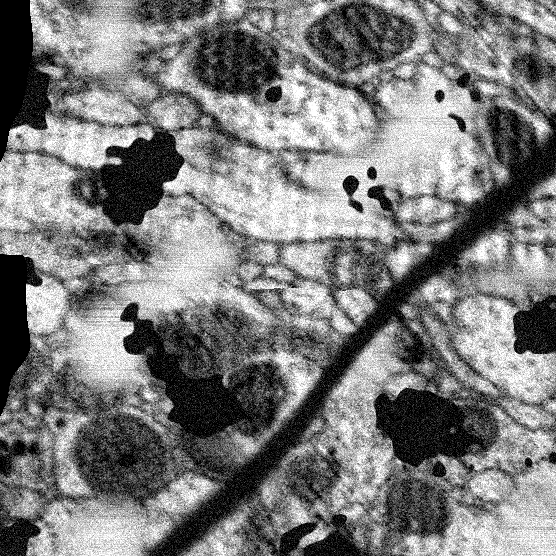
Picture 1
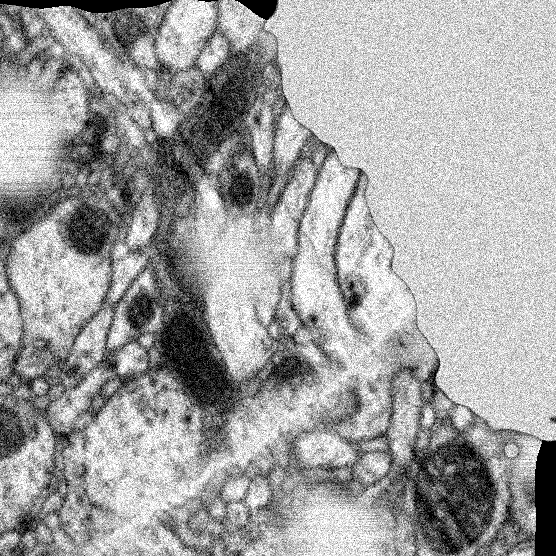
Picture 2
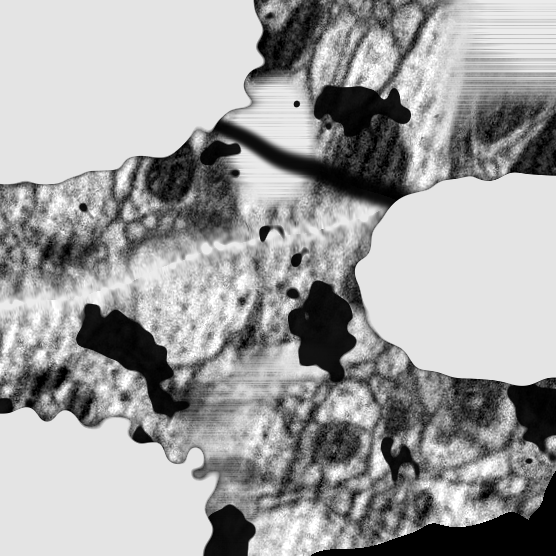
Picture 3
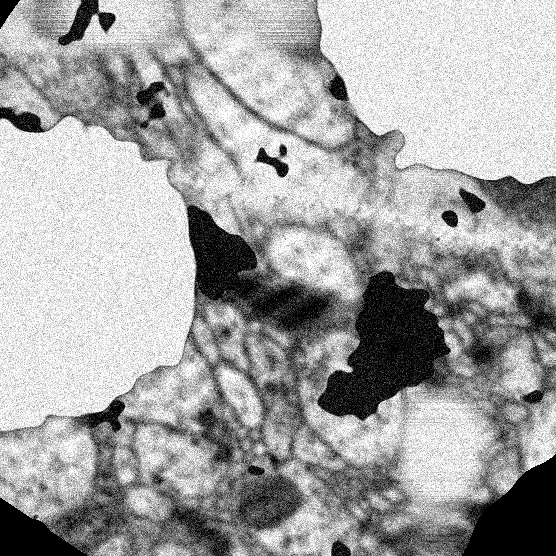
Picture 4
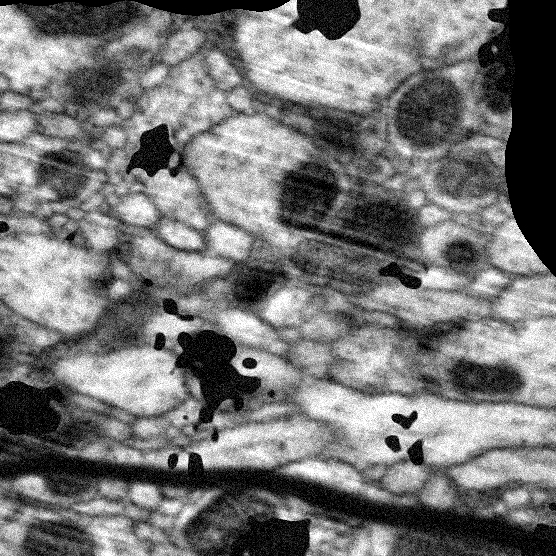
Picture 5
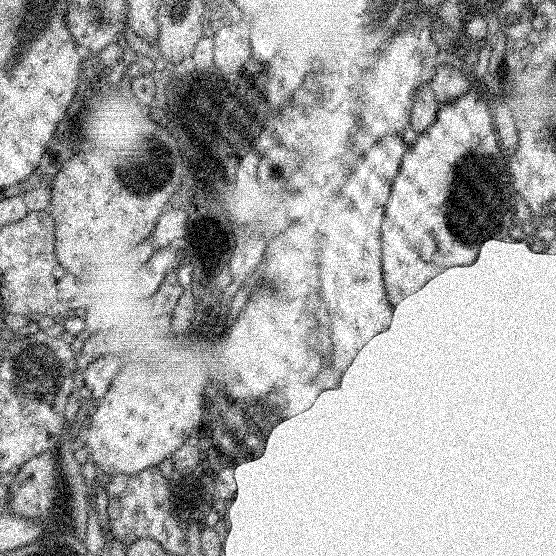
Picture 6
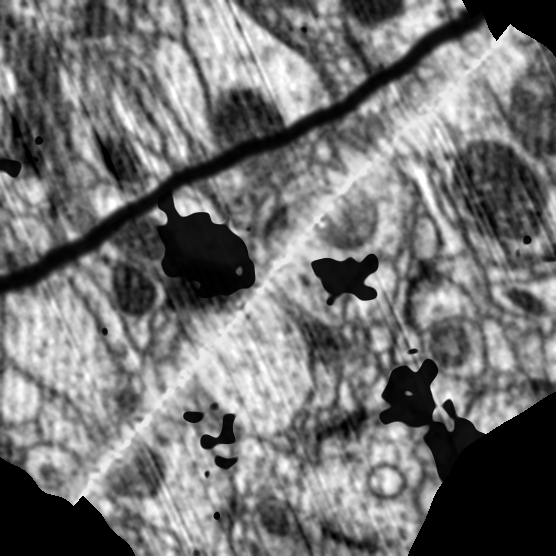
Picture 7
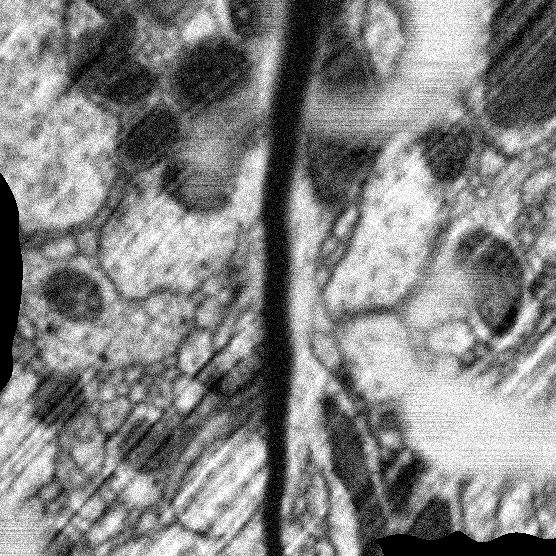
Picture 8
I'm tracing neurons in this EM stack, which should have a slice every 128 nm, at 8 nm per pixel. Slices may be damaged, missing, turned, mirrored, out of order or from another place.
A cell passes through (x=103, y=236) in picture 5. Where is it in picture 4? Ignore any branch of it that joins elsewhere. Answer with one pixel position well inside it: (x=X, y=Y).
(x=307, y=447)

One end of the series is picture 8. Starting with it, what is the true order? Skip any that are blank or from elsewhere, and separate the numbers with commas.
8, 1, 5, 6, 4, 2, 7, 3

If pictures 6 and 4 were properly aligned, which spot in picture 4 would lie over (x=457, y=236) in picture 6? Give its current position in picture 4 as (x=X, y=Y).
(x=321, y=64)

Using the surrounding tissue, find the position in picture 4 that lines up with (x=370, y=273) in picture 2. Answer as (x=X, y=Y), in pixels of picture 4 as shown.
(x=290, y=105)

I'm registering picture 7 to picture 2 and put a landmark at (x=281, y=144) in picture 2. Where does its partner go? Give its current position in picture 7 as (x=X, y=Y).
(x=127, y=109)

